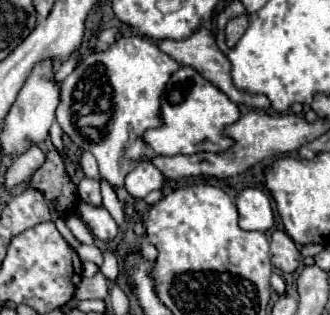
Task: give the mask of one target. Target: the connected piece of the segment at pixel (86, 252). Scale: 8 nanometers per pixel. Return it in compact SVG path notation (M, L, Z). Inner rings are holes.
M82 244L76 252L78 252L80 260L90 260L96 266L102 266L102 252L100 252L100 248L96 248L96 246L84 246Z

